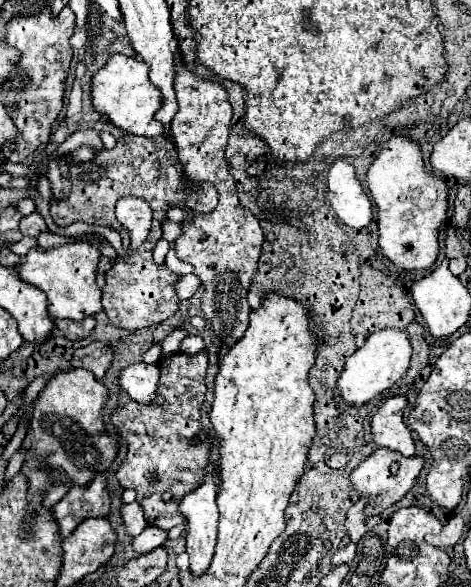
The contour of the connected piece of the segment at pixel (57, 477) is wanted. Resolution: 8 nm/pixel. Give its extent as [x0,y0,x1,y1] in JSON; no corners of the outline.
[20,368,118,510]

